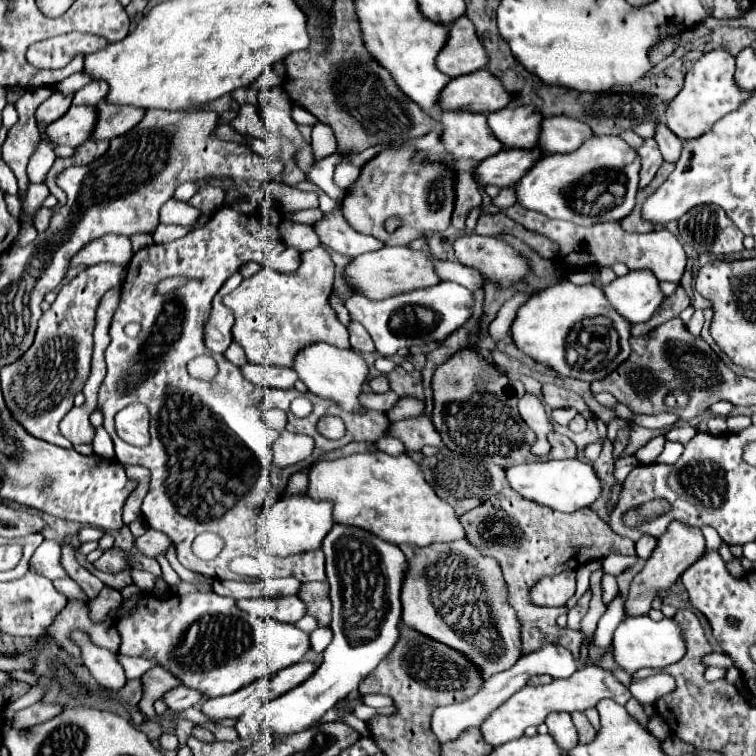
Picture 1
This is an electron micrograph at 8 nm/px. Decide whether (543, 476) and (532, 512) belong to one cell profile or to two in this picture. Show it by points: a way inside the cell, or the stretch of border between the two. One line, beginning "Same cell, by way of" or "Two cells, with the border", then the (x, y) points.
Two cells, with the border (509, 487), (513, 488), (523, 498), (543, 506), (548, 506), (559, 512), (571, 513), (581, 508), (590, 507)

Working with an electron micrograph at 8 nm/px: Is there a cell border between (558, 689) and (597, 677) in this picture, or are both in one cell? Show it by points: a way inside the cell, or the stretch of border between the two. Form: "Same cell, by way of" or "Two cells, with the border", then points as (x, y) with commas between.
Same cell, by way of (579, 689)

